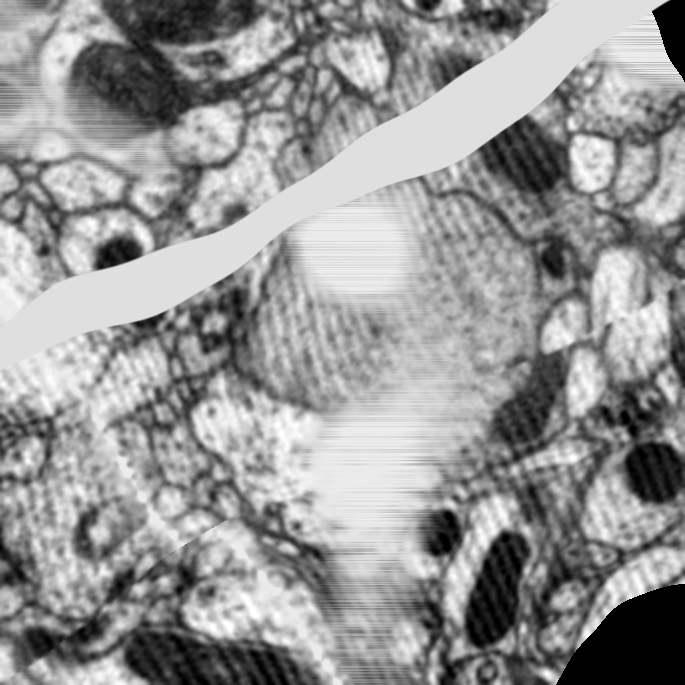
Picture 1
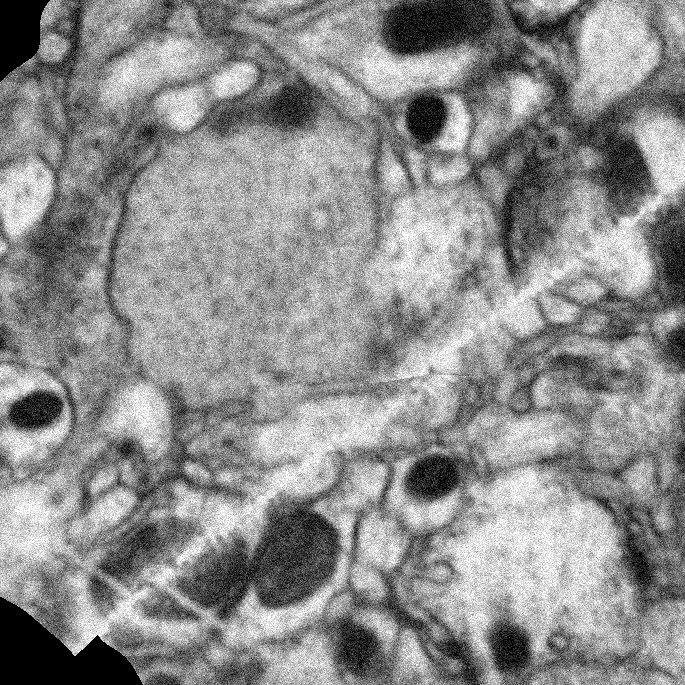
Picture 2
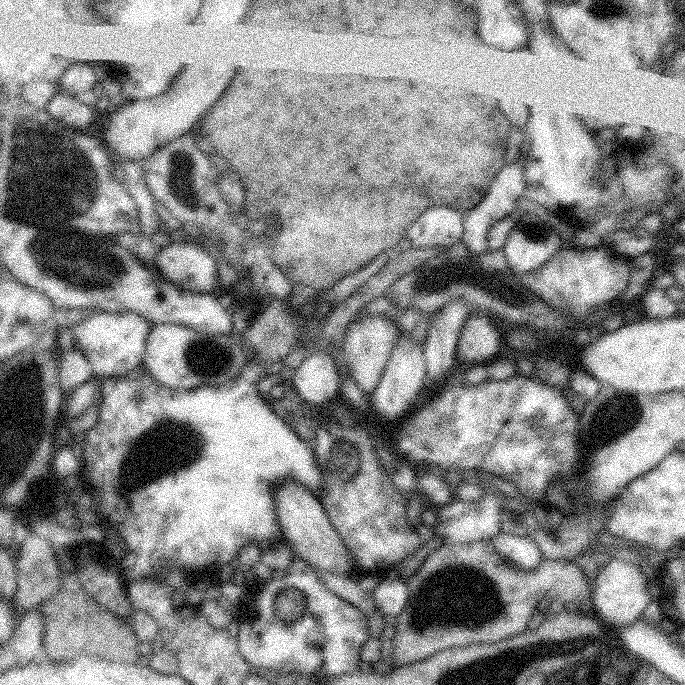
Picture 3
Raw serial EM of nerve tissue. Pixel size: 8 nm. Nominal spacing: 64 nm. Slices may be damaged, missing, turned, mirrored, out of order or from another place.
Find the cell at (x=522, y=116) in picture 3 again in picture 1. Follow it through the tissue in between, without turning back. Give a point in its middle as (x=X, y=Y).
(x=587, y=381)

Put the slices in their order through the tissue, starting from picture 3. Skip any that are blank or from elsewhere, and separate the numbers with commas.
3, 2, 1

